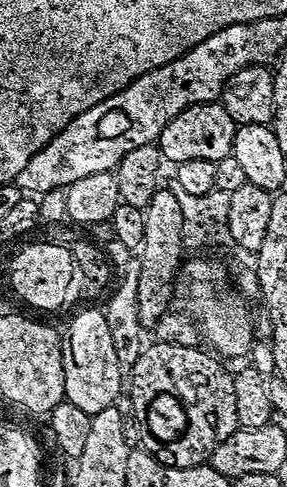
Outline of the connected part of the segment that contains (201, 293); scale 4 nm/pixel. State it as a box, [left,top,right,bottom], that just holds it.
[183,257,255,358]

